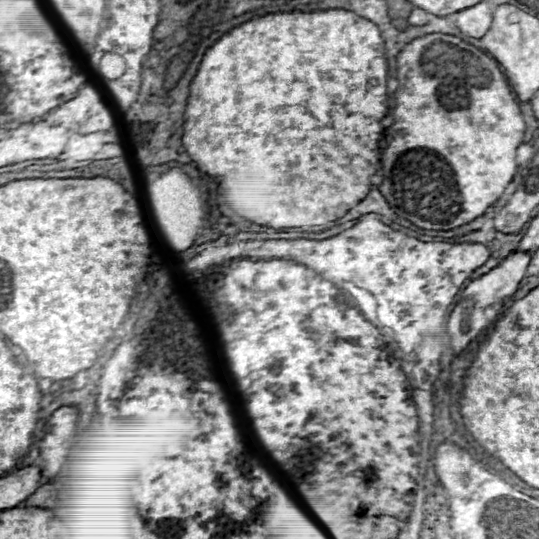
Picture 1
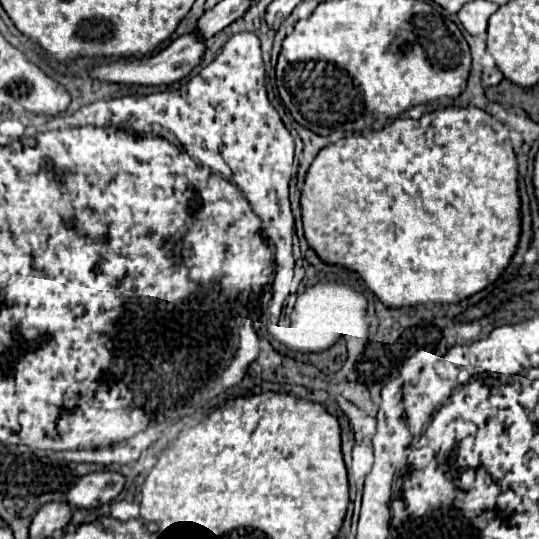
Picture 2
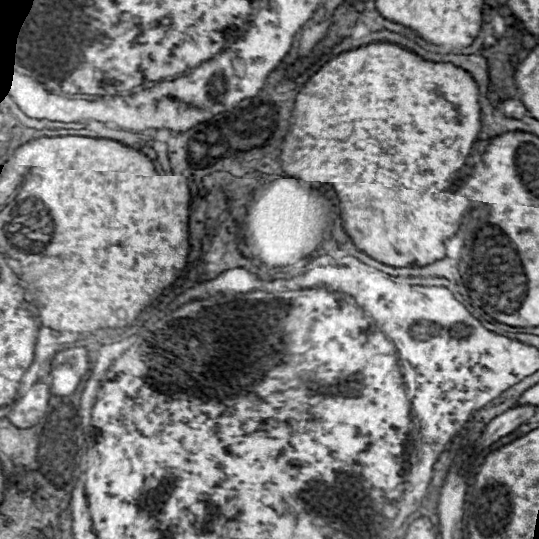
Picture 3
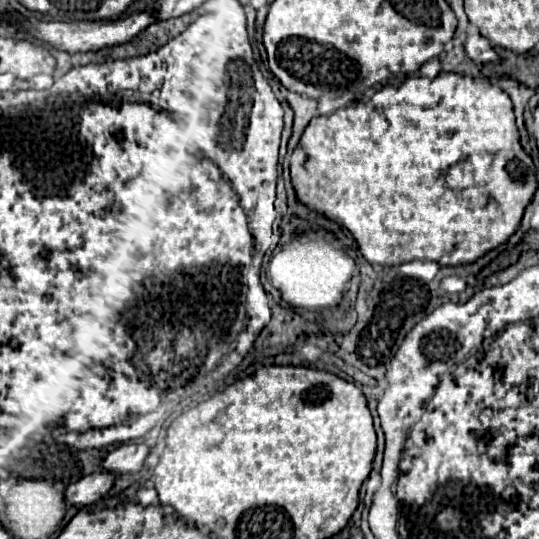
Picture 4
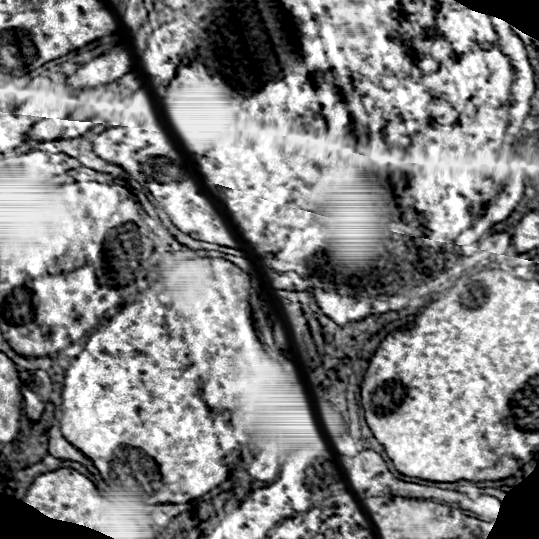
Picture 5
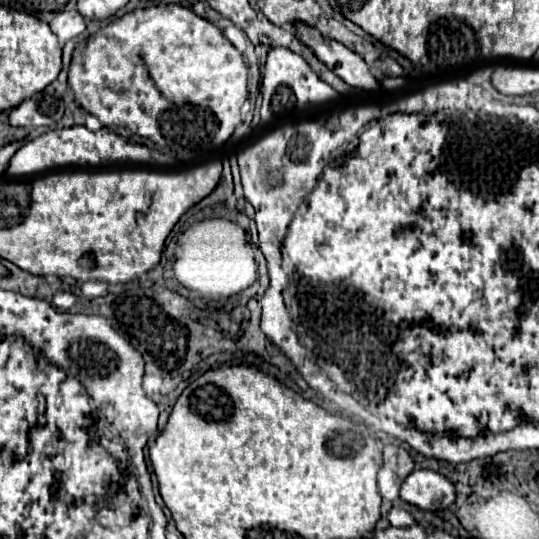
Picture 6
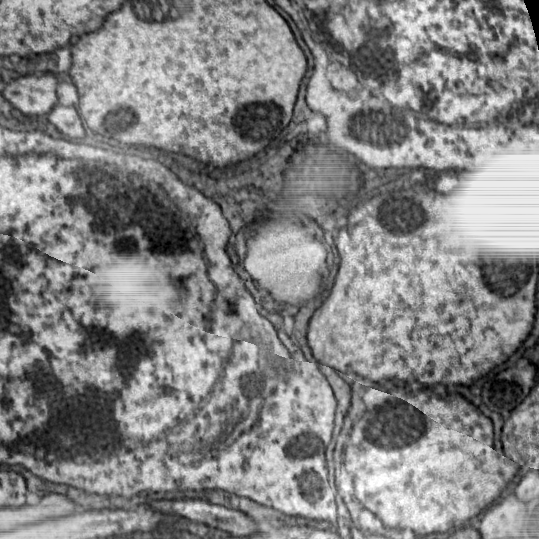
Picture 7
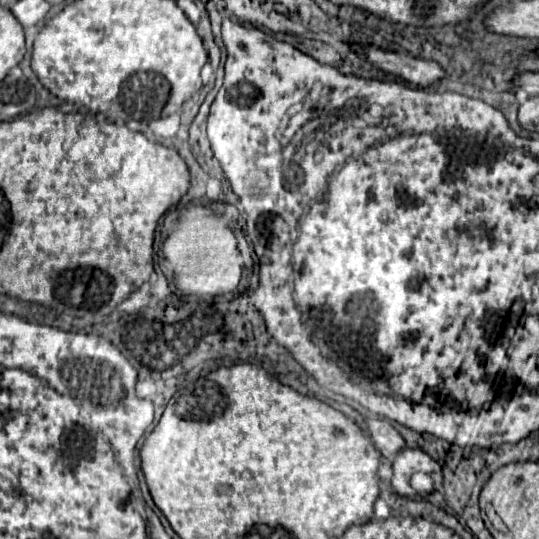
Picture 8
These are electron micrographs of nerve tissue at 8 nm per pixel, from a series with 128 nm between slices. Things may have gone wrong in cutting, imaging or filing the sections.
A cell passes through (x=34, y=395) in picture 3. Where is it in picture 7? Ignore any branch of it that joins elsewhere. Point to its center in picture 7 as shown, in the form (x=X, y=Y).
(x=33, y=95)

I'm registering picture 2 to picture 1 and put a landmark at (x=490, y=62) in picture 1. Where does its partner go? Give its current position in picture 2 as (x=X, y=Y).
(x=431, y=8)

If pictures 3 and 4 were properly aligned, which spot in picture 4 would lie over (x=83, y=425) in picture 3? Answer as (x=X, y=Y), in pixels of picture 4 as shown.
(x=64, y=439)

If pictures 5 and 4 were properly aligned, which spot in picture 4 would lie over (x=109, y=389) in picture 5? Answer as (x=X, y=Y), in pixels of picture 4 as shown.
(x=455, y=117)

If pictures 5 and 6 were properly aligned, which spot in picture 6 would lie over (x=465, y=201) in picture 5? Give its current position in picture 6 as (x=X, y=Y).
(x=427, y=415)

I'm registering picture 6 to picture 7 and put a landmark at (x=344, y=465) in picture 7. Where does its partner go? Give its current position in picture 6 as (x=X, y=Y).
(x=240, y=102)

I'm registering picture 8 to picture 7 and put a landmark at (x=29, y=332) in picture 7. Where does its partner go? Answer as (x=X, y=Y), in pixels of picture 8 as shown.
(x=495, y=259)

